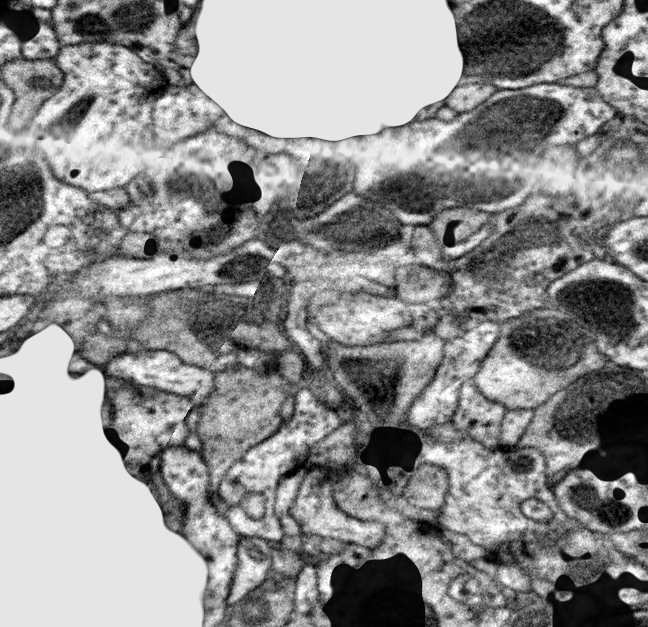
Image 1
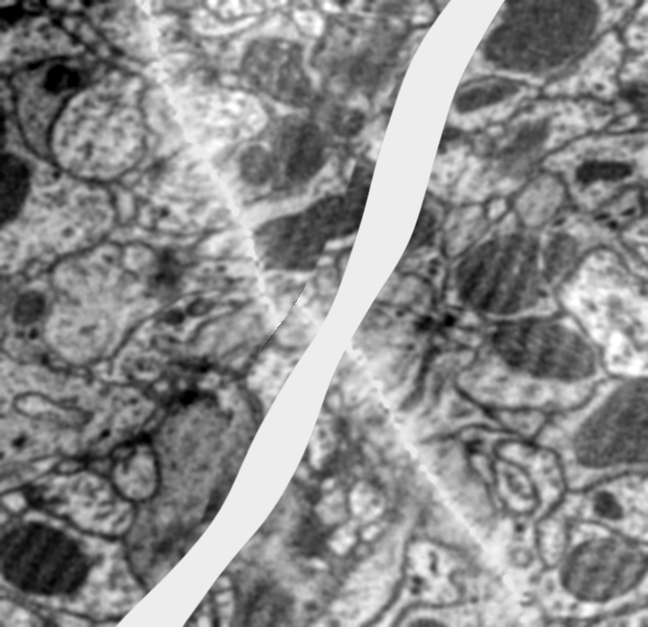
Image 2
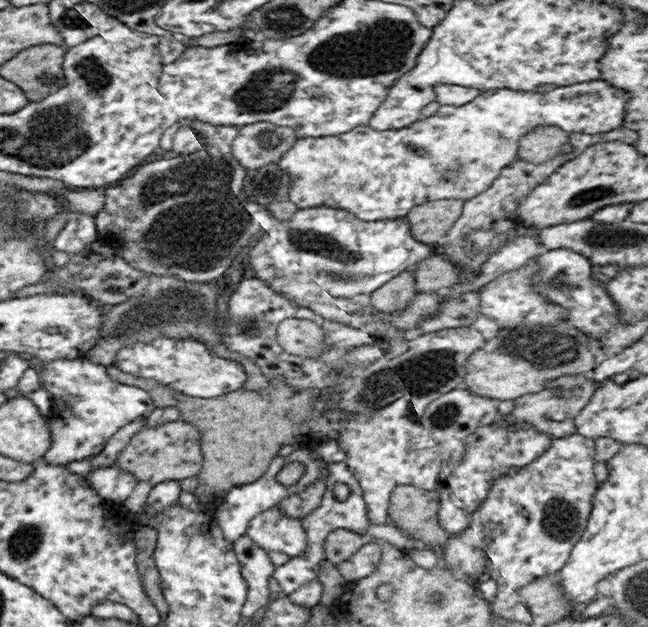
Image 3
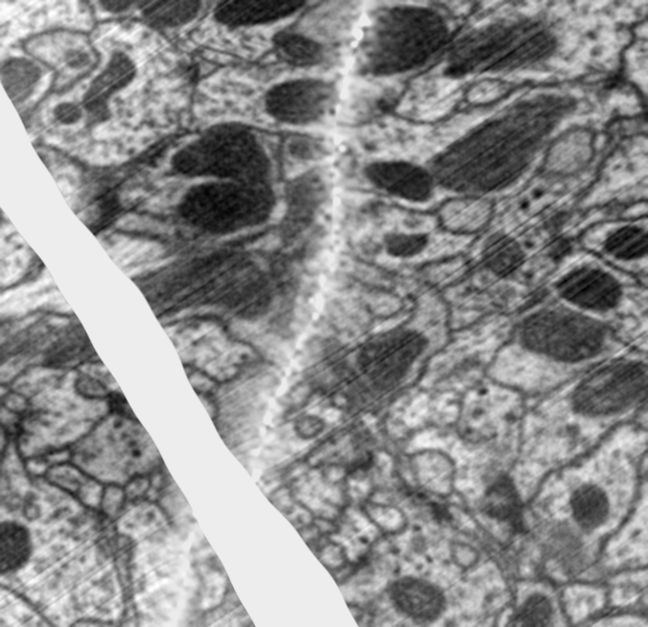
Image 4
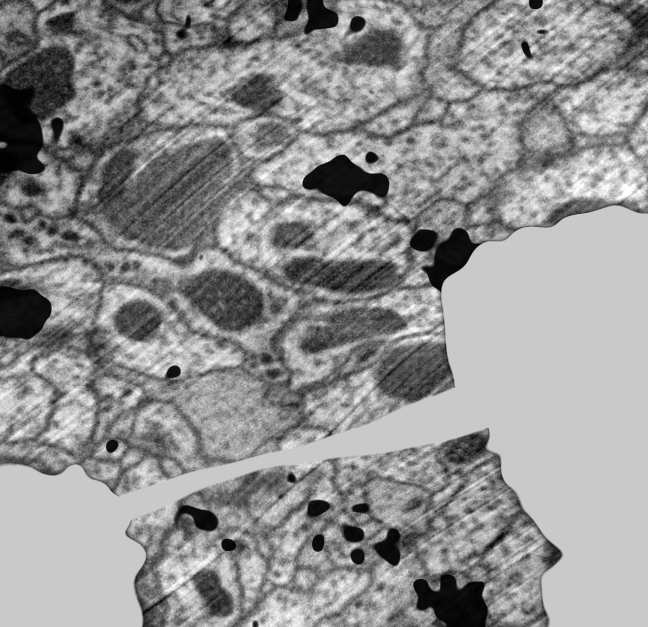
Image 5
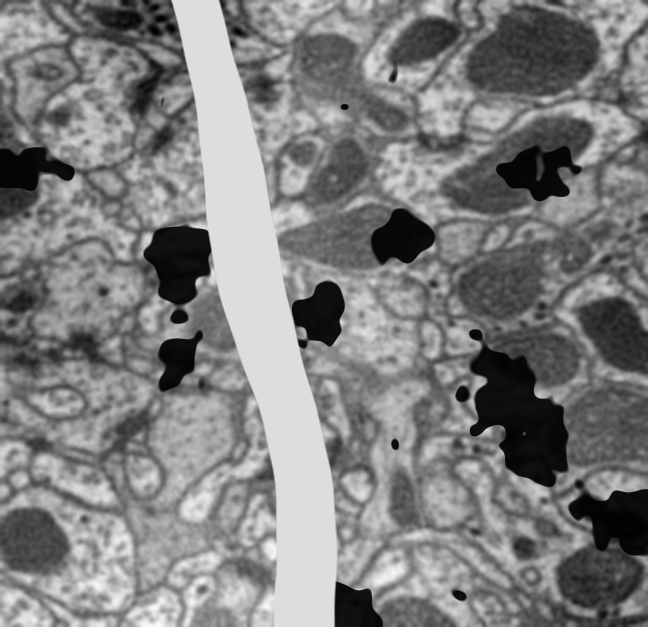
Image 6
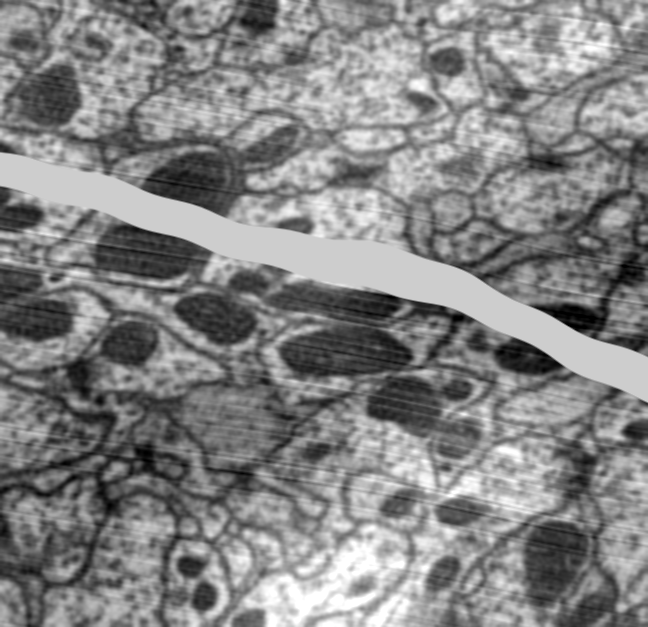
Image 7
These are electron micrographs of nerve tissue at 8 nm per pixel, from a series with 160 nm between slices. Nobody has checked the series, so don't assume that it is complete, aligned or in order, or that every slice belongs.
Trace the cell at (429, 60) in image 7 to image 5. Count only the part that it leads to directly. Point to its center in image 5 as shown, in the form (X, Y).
(447, 85)

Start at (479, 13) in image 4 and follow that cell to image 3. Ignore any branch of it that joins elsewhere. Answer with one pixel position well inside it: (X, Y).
(549, 28)

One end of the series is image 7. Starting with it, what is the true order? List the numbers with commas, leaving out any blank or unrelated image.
7, 5, 3, 4, 1, 6, 2

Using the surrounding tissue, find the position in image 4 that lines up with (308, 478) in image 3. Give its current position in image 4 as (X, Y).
(325, 436)

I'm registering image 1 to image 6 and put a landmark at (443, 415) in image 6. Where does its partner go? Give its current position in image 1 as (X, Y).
(444, 401)

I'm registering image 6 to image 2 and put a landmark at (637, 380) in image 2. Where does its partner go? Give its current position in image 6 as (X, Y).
(613, 388)

